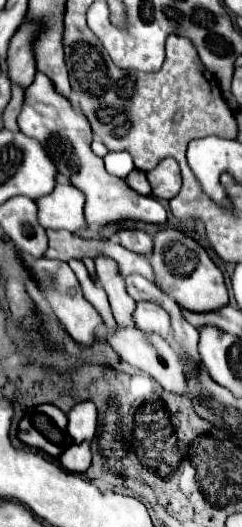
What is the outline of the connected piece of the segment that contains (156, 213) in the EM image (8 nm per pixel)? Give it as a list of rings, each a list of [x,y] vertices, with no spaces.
[[[37,72],[33,84],[25,90],[23,110],[17,118],[19,130],[41,142],[53,164],[57,166],[57,172],[61,176],[67,176],[71,184],[85,194],[85,220],[91,230],[99,230],[107,224],[115,222],[147,222],[147,224],[165,224],[167,214],[161,202],[153,196],[141,196],[123,178],[107,174],[103,160],[95,156],[89,148],[91,144],[91,126],[75,106],[55,90],[51,78]]]

